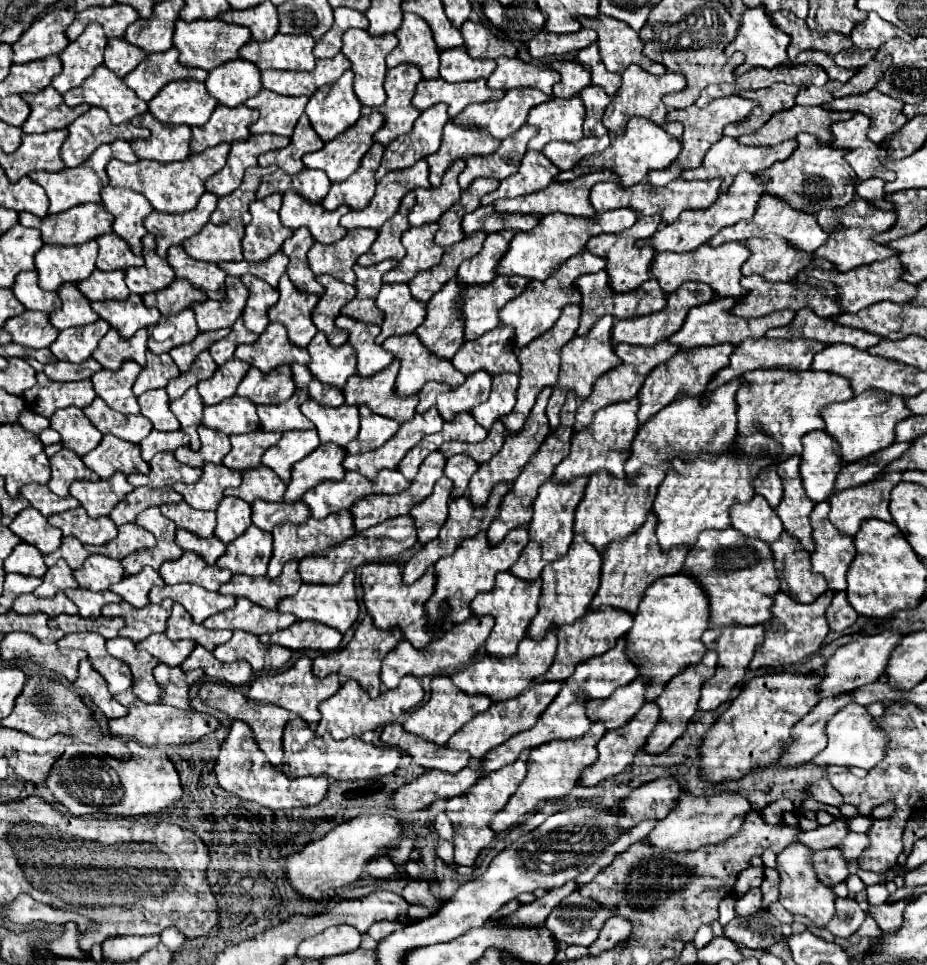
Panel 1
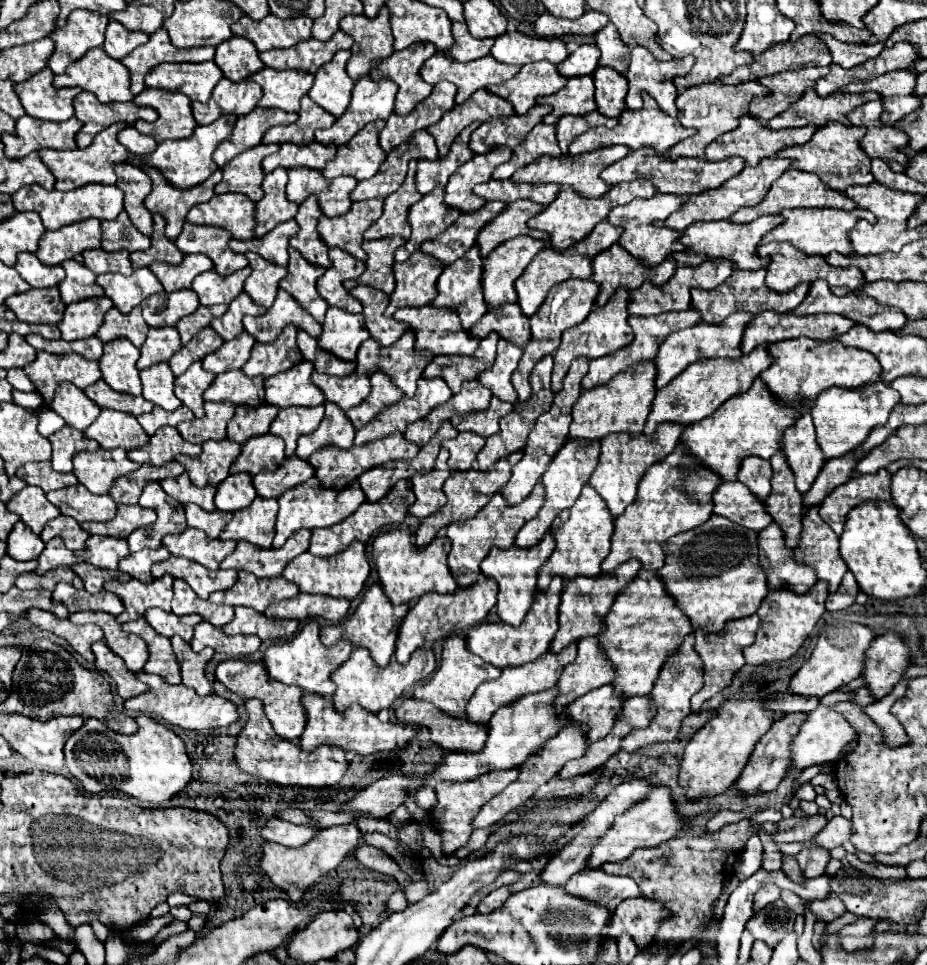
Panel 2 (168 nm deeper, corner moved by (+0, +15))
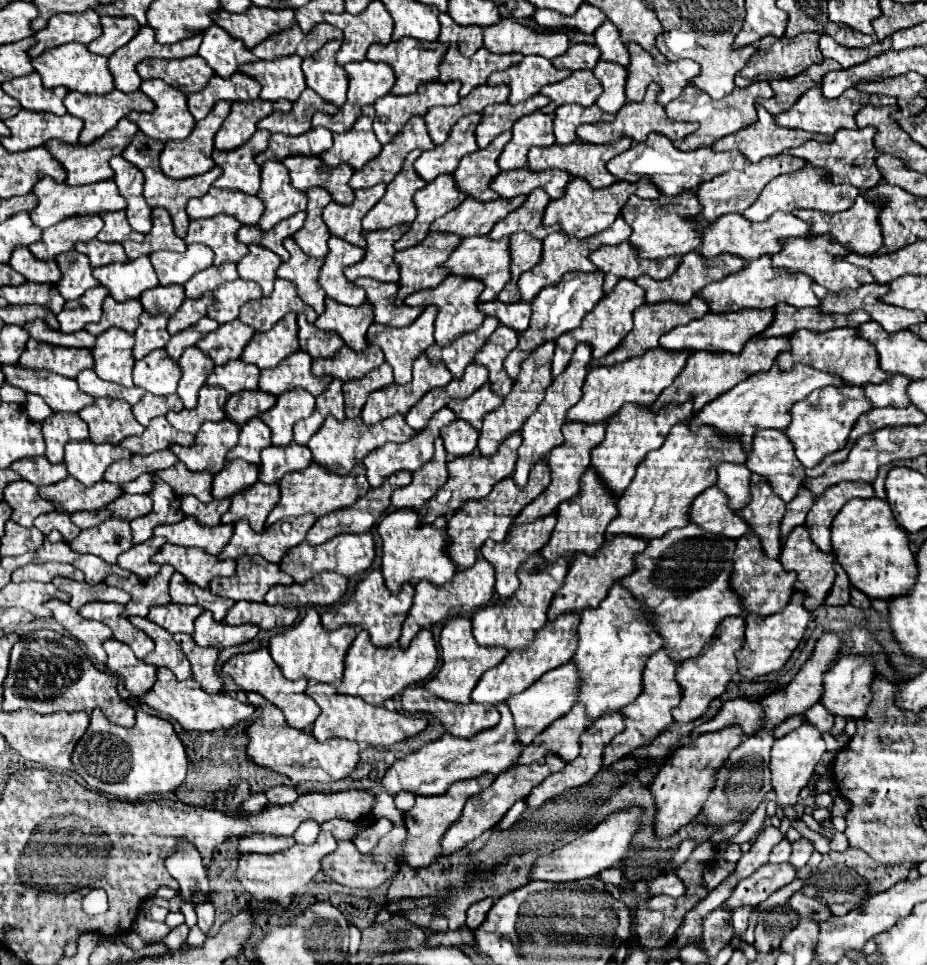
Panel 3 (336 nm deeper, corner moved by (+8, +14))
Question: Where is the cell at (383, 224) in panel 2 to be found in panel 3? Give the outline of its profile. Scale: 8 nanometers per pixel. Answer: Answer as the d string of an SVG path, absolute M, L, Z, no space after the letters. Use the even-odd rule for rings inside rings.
M410 151L404 159L402 171L396 175L392 183L388 183L384 197L374 205L374 209L364 217L362 227L364 231L374 229L388 229L402 223L412 223L416 219L416 205L414 193L426 185L424 179L414 169L414 161L422 151Z

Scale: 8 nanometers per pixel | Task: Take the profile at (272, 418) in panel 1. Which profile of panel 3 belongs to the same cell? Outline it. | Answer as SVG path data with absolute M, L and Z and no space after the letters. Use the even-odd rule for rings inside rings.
M298 349L292 353L292 357L286 357L280 365L272 369L264 369L260 373L260 391L280 395L288 389L302 387L314 397L318 397L326 385L332 381L332 377L316 377L312 375L312 357Z

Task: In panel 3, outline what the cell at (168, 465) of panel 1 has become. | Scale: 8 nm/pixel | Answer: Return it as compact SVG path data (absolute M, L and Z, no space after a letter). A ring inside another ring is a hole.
M156 417L156 419L150 421L150 425L146 427L146 431L142 435L126 437L120 445L130 449L132 453L148 455L148 453L156 453L156 451L168 449L172 443L192 445L192 441L194 441L192 433L182 433L182 431L174 429L166 421L166 417Z

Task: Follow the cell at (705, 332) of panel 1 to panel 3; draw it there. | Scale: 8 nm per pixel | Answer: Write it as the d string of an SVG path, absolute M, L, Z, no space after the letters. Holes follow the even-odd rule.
M768 255L750 261L748 269L742 269L740 273L732 273L730 277L710 283L706 289L702 289L698 295L704 297L704 301L710 303L712 313L728 313L728 311L738 311L746 307L774 307L780 301L788 301L788 305L796 307L818 307L820 299L812 291L812 277L806 273L788 273L782 267L774 267L772 259Z

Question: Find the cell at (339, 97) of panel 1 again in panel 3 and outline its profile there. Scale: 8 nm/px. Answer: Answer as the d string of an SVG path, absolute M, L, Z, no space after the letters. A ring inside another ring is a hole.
M328 41L318 53L302 61L302 71L306 75L306 83L310 89L314 89L320 97L340 107L346 101L348 73L344 71L344 67L336 63L338 49L340 41Z

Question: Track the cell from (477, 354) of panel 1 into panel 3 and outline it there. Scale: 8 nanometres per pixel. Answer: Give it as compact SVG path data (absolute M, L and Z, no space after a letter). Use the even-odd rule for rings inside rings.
M488 301L480 303L480 311L484 311L488 317L498 317L502 325L508 325L510 329L516 329L522 333L530 325L530 303L502 303L502 301Z

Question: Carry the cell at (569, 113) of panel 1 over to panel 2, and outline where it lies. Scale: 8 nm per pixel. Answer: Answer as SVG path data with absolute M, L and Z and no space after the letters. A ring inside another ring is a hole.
M580 76L576 80L568 80L568 84L560 92L536 98L536 102L552 106L552 112L542 120L544 124L554 124L558 118L566 114L570 116L590 114L592 110L596 110L592 76Z

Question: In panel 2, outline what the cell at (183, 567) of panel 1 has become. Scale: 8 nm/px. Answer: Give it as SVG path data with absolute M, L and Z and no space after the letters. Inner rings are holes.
M186 528L186 532L182 532L182 534L164 536L162 546L174 556L182 556L192 562L198 562L208 570L218 570L220 562L228 554L234 552L236 544L228 544L222 540L210 540L204 532Z

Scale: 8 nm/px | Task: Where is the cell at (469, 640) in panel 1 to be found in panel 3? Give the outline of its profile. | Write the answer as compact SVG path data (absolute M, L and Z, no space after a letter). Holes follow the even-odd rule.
M456 573L454 579L444 585L420 581L416 585L414 605L408 611L408 617L402 625L400 645L406 647L420 629L430 629L430 625L434 625L438 621L444 621L444 619L456 617L456 615L464 615L476 607L484 607L492 599L492 595L494 595L494 573Z

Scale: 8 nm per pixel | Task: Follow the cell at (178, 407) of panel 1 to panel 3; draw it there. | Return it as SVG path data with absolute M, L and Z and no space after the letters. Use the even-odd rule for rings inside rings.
M188 347L178 359L182 367L182 379L178 383L178 395L186 409L194 409L198 401L198 391L206 383L208 373L214 369L214 361L198 347Z

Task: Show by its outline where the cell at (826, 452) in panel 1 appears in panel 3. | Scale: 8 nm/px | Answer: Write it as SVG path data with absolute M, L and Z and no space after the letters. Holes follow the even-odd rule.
M760 429L760 431L756 431L754 441L752 441L752 451L750 451L750 455L748 455L748 459L746 459L744 465L752 473L764 477L772 485L774 493L784 503L790 503L796 497L802 479L806 477L804 467L800 465L800 461L796 459L796 455L792 451L792 441L788 441L788 437L784 435L784 431L778 431L778 429L776 431L774 429Z

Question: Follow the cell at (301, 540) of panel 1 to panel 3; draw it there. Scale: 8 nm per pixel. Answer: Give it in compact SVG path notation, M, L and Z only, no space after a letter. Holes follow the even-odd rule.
M312 463L312 465L308 465L308 469L286 473L280 479L282 497L280 497L280 503L270 511L270 515L266 519L266 527L276 523L282 517L288 517L288 515L304 515L304 513L314 513L316 517L328 515L332 511L338 511L338 509L352 505L356 499L364 497L364 493L368 489L370 489L370 485L366 479L364 463L356 463L348 475L338 475L338 473L328 471L324 465Z

